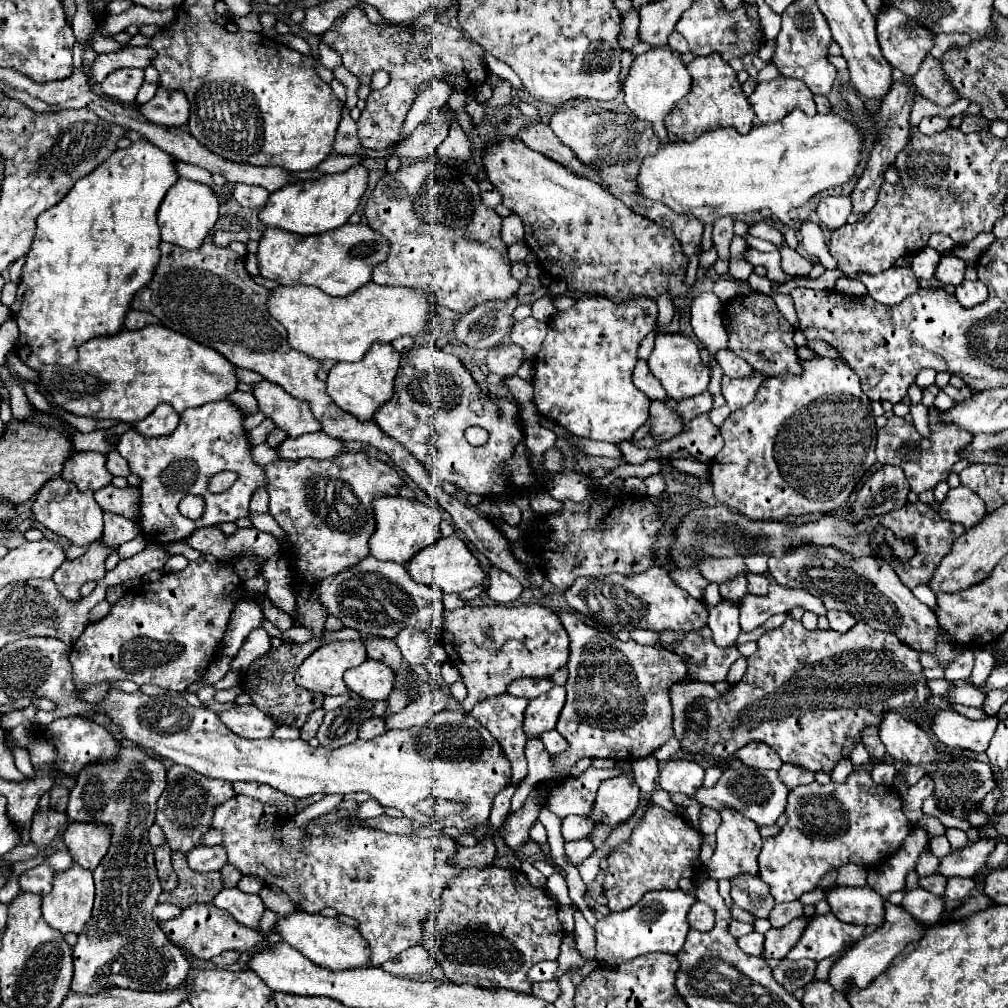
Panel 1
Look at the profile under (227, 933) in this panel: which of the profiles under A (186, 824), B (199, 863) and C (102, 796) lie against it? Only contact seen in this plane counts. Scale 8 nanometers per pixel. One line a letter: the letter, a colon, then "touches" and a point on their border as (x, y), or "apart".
A: apart
B: apart
C: touches (169, 939)

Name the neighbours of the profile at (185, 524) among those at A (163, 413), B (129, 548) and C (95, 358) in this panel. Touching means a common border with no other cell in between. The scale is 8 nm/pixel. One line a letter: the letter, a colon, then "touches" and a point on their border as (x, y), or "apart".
A: touches (157, 437)
B: touches (144, 538)
C: touches (202, 405)

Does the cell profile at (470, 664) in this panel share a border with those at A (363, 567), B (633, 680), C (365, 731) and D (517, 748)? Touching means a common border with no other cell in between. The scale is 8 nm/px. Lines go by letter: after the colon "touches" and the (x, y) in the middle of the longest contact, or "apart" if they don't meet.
A: touches (442, 625)
B: touches (568, 638)
C: apart
D: touches (486, 699)

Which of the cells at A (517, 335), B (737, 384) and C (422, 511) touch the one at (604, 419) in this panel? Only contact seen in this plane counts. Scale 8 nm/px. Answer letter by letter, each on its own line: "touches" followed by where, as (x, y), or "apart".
A: touches (543, 341)
B: apart
C: apart

